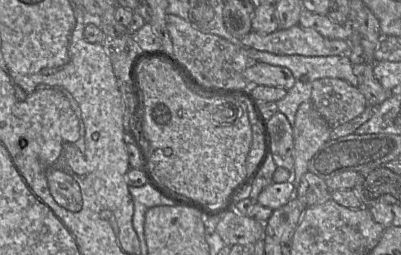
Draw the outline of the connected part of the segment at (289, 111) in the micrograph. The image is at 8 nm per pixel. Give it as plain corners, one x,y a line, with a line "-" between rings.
246,48
246,50
248,55
256,62
286,67
292,72
295,79
293,87
287,91
284,98
276,102
278,111
287,117
291,126
295,123
295,117
299,106
305,101
310,101
314,81
321,78
338,78
358,87
358,79
353,73
353,64
347,56
335,55
307,57
301,55
275,55
269,52
256,50
254,48

